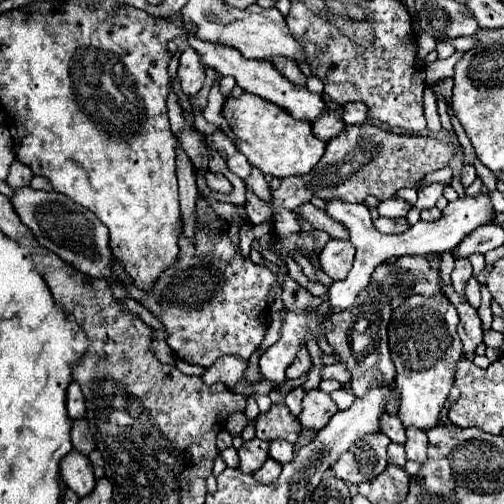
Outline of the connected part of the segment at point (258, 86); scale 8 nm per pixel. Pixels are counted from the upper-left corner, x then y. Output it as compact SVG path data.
M194 31L190 33L188 37L188 43L198 51L202 63L206 67L212 67L216 69L220 75L232 75L236 79L236 83L252 93L252 95L258 95L266 101L272 101L276 103L278 107L282 107L284 111L288 111L294 119L300 119L300 121L308 121L308 123L314 123L324 111L326 111L326 103L322 99L322 95L318 93L310 93L306 87L302 85L294 85L290 83L284 75L280 75L268 61L256 61L256 59L244 59L236 49L232 47L226 47L226 45L216 45L216 43L206 43L206 41L200 41L194 37Z

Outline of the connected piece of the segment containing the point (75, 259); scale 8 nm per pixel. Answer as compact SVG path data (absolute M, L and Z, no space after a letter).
M30 187L16 189L14 197L12 197L12 205L14 205L16 213L20 215L22 223L32 229L36 241L42 247L50 249L52 253L62 257L66 263L72 263L76 269L80 269L82 273L86 273L90 277L102 277L102 279L116 281L116 277L112 275L112 259L110 259L112 251L108 247L108 227L92 211L88 211L86 207L78 209L78 203L74 203L70 197L66 197L62 193L56 193L56 191L34 191Z

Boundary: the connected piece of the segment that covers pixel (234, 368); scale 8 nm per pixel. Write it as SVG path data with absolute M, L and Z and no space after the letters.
M230 355L220 357L210 367L206 367L206 371L202 375L202 381L206 385L212 385L212 383L224 383L224 385L240 383L242 375L246 371L246 365L248 363L238 359L238 357L230 357Z

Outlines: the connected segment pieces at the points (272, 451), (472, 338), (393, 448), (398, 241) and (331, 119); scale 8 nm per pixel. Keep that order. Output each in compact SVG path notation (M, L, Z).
M274 441L274 443L270 443L270 449L268 449L270 459L274 459L274 461L278 461L282 465L292 459L292 453L294 453L294 447L290 443L286 443L286 441Z
M454 289L450 293L446 293L446 297L458 309L458 315L460 315L458 335L460 335L460 341L464 345L464 357L466 359L474 359L474 355L476 355L474 349L482 343L482 323L480 323L480 317L478 317L476 309L470 307L470 303L466 299L456 295Z
M390 443L390 447L388 447L388 463L390 463L390 465L396 465L396 467L404 467L404 463L406 463L404 445Z
M480 193L476 197L458 197L456 201L446 205L446 211L442 211L442 217L428 223L428 221L418 221L414 227L410 227L410 231L404 231L402 235L384 235L380 231L374 229L372 219L370 219L370 211L366 209L364 203L346 203L346 201L338 201L338 199L330 199L326 201L326 209L324 209L334 221L342 223L348 233L350 233L350 243L356 247L356 261L352 271L348 273L348 277L344 281L334 281L328 289L330 295L330 311L332 309L348 309L354 305L354 299L358 297L358 293L370 283L370 275L374 271L374 267L386 263L392 257L402 257L402 255L428 255L428 253L444 253L444 251L454 251L454 247L458 247L458 243L464 239L464 235L472 233L474 229L488 225L490 219L494 217L494 209L490 203L490 195L488 193Z
M328 109L328 111L312 125L314 137L318 137L318 139L322 139L322 141L334 139L342 129L344 129L344 121L342 121L332 109Z

